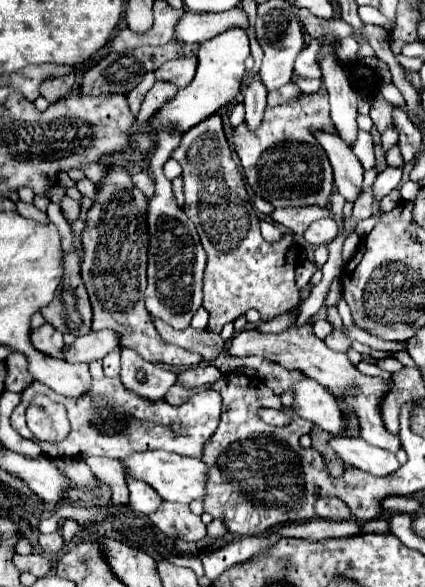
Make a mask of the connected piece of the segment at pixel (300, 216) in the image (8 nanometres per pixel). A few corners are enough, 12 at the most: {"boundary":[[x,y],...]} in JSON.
{"boundary":[[275,208],[273,222],[303,236],[311,222],[331,216],[329,208]]}

